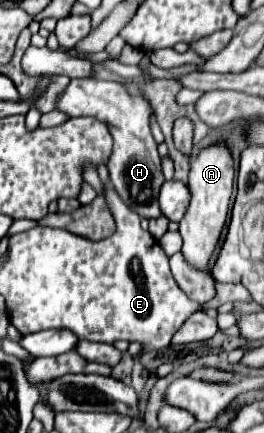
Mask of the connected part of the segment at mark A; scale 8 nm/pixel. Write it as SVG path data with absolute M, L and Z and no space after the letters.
M214 144L204 148L196 160L190 162L190 206L180 220L180 234L184 238L182 254L190 266L196 270L202 270L210 274L210 260L214 256L214 250L220 244L222 230L226 226L228 208L230 208L230 196L232 196L232 178L234 178L234 164L230 158L230 152L222 144Z

